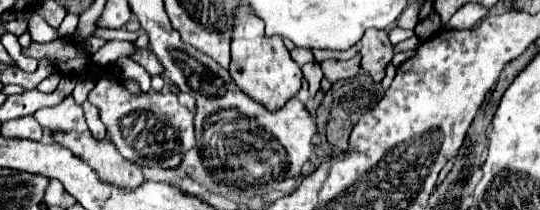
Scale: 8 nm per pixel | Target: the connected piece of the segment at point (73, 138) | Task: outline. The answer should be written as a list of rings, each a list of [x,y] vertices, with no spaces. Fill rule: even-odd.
[[[85,131],[85,133],[69,133],[69,135],[55,133],[55,141],[61,143],[63,147],[67,147],[69,151],[73,151],[73,155],[81,157],[101,177],[101,181],[105,181],[107,185],[117,185],[117,187],[123,187],[123,189],[137,189],[145,181],[143,173],[131,161],[123,159],[121,153],[115,149],[115,145],[107,139],[97,141],[97,139],[91,137],[89,131]]]

